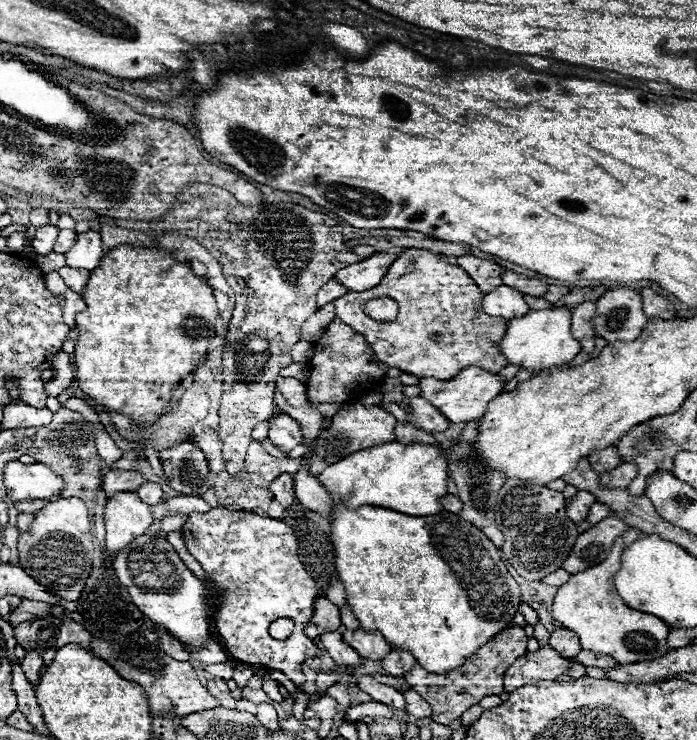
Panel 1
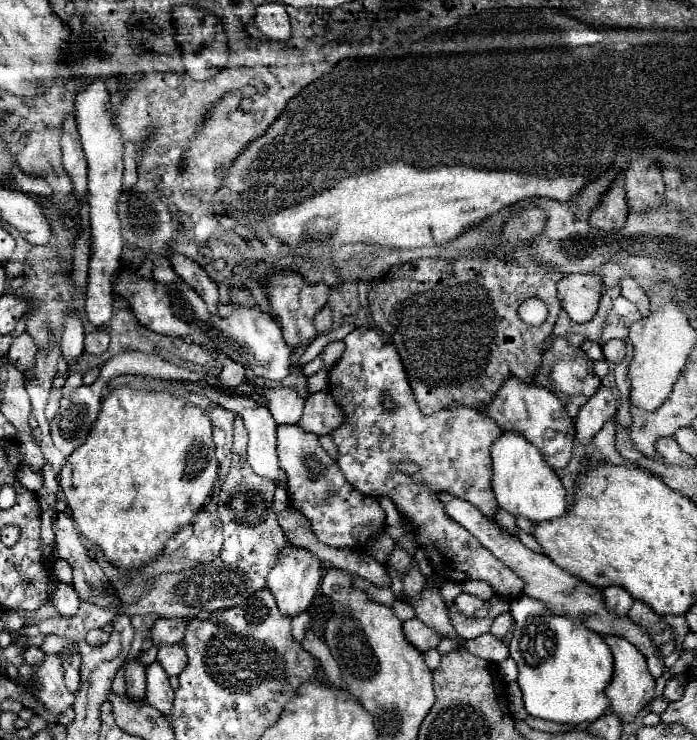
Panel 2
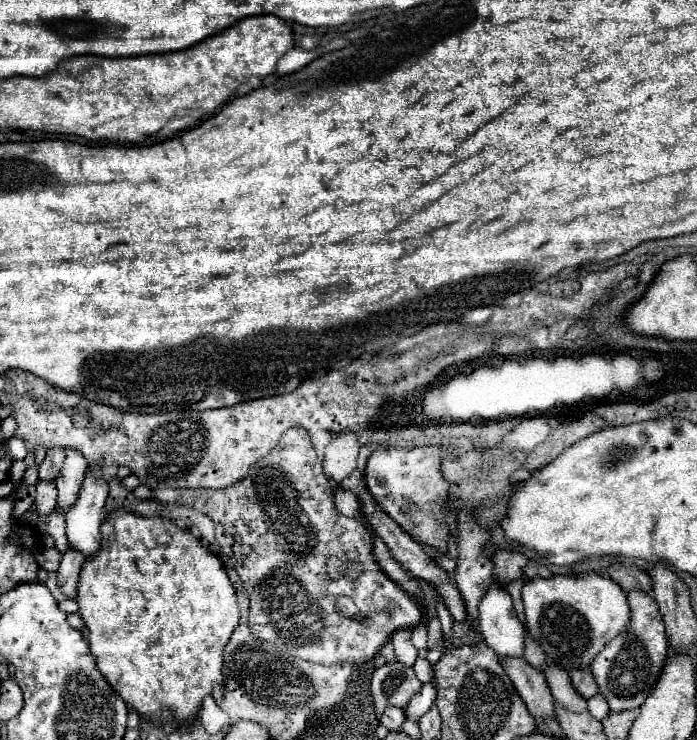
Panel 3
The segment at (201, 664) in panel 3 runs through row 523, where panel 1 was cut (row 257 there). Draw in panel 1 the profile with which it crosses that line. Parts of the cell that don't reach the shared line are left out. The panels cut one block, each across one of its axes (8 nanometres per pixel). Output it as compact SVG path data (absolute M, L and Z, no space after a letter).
M120 246L106 252L102 264L92 272L82 298L88 308L76 314L80 336L74 350L74 384L96 402L96 406L126 414L140 428L148 428L170 408L172 390L196 370L208 352L208 342L214 336L218 320L212 288L198 278L188 264L178 264L170 252Z

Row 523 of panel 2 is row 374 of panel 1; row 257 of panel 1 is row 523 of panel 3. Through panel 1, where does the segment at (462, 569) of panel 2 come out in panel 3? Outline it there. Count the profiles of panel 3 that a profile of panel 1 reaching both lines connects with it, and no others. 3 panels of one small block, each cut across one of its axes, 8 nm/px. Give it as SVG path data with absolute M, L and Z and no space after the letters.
M424 446L414 450L378 448L366 464L366 486L378 506L392 516L402 530L418 536L424 544L438 550L446 550L448 524L444 512L444 500L448 494L448 482L440 474L440 448Z

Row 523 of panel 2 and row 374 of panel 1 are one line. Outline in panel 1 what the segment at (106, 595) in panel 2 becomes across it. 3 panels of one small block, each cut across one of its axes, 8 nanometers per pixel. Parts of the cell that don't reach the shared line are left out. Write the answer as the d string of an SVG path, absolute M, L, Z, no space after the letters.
M60 350L58 356L54 356L52 360L52 378L50 382L44 384L46 394L48 396L62 394L74 382L74 376L76 376L76 366L74 366L72 356Z

